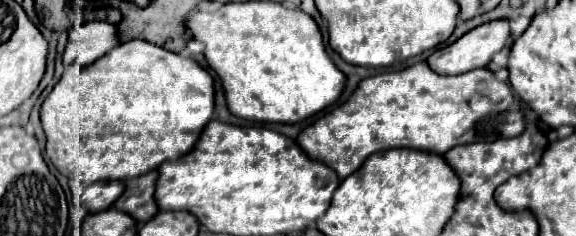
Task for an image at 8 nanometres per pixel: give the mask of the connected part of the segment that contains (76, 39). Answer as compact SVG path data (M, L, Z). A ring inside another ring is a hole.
M89 22L75 26L69 34L69 42L63 54L63 62L69 66L71 56L79 66L93 64L107 52L119 46L119 30L109 22Z

